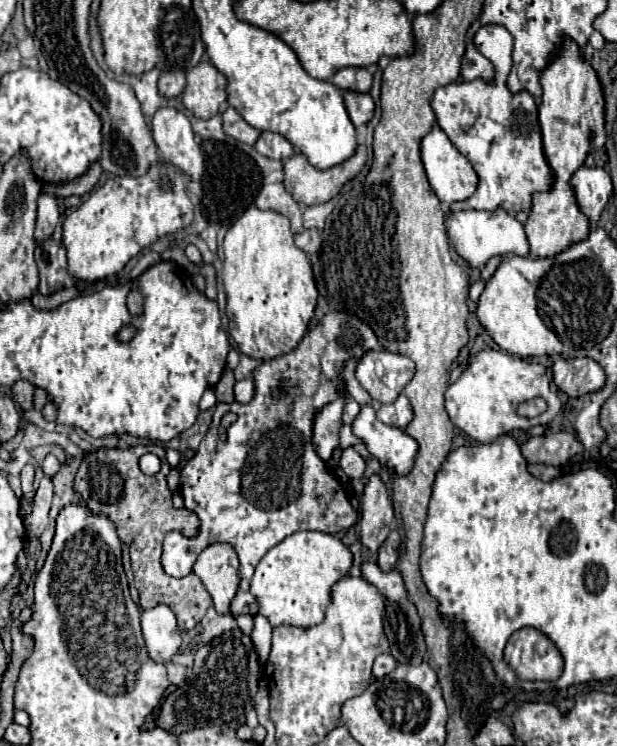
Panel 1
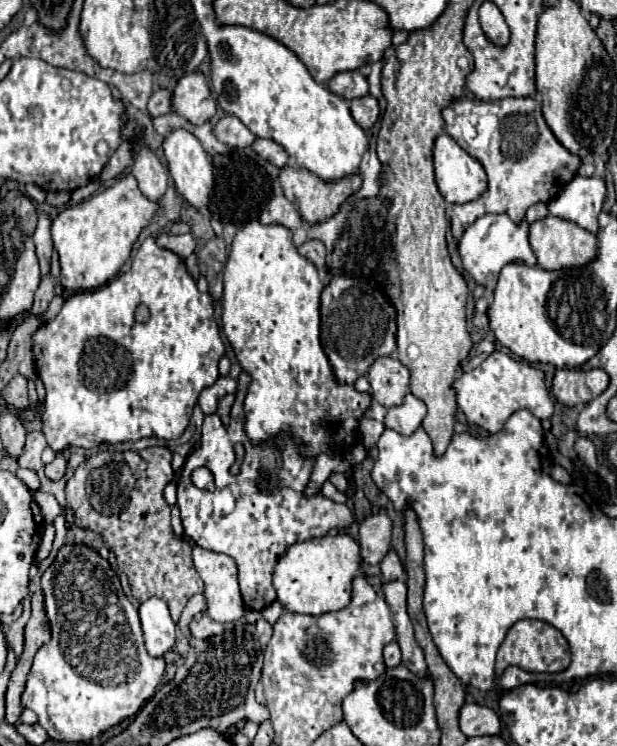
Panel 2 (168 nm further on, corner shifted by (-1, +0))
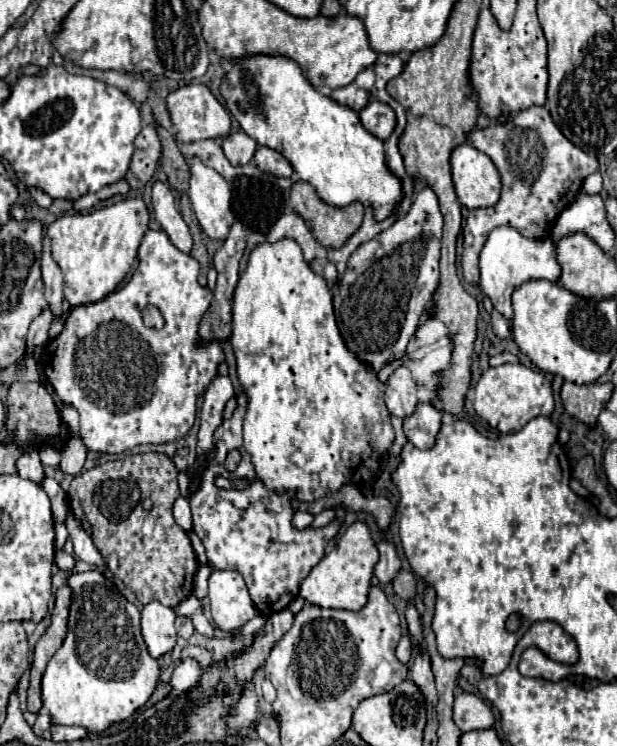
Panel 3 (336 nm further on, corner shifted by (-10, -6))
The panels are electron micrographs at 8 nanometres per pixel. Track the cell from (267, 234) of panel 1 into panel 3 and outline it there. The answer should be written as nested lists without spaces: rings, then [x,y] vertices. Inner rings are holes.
[[[281,239],[277,243],[261,243],[261,245],[257,245],[253,249],[253,253],[249,257],[249,263],[247,263],[247,269],[239,277],[239,285],[237,285],[235,295],[233,295],[231,345],[233,345],[233,351],[235,351],[235,359],[237,359],[237,377],[239,377],[239,383],[241,383],[243,391],[247,393],[247,413],[245,413],[245,423],[243,423],[243,445],[245,445],[247,453],[251,455],[257,477],[263,481],[263,485],[269,491],[275,491],[275,493],[293,491],[297,501],[313,503],[313,501],[325,497],[327,493],[339,491],[343,485],[359,485],[359,483],[371,481],[377,475],[381,455],[395,441],[395,433],[393,433],[393,427],[391,427],[391,417],[389,417],[387,407],[383,403],[385,383],[381,383],[377,379],[377,371],[367,369],[367,365],[363,365],[363,361],[359,361],[359,357],[355,357],[355,353],[351,353],[347,349],[347,345],[343,345],[343,337],[339,333],[335,313],[333,313],[331,291],[329,291],[325,279],[311,271],[309,263],[303,259],[303,253],[301,253],[301,249],[299,249],[299,245],[295,241]]]

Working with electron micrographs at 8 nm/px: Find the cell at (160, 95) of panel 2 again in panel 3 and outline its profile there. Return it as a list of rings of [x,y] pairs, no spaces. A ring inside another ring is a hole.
[[[149,123],[147,127],[143,127],[143,131],[135,139],[133,161],[125,177],[127,183],[133,189],[143,189],[151,181],[157,169],[159,157],[161,157],[161,141],[155,131],[155,123]]]

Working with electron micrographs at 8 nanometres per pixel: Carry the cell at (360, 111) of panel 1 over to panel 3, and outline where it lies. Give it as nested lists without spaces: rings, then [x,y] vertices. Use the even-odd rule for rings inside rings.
[[[371,101],[371,103],[359,113],[359,117],[361,117],[363,127],[365,127],[369,133],[373,133],[375,137],[383,139],[383,141],[389,139],[389,135],[391,135],[393,129],[395,129],[395,123],[397,123],[393,109],[391,109],[389,105],[385,105],[385,103],[379,103],[379,101]]]

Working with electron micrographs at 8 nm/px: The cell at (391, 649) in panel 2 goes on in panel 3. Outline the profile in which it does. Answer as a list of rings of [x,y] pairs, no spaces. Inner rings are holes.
[[[403,635],[401,641],[399,641],[399,645],[397,645],[397,659],[403,661],[403,663],[409,663],[409,659],[411,659],[411,649],[413,649],[413,645],[411,645],[409,635]]]

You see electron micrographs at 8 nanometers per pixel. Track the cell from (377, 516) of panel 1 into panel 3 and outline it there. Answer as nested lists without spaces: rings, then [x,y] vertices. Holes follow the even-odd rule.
[[[381,541],[377,547],[379,547],[381,557],[379,557],[379,563],[375,565],[375,577],[379,579],[379,583],[391,583],[401,569],[401,559],[393,543]]]

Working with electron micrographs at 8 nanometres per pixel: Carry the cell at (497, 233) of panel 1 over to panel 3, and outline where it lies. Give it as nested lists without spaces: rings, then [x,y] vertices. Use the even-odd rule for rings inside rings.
[[[497,227],[491,231],[479,259],[481,269],[481,289],[493,301],[493,307],[505,317],[513,317],[511,307],[511,293],[515,287],[531,281],[531,279],[545,279],[557,283],[561,277],[561,265],[555,255],[555,245],[551,239],[527,239],[513,227]]]

